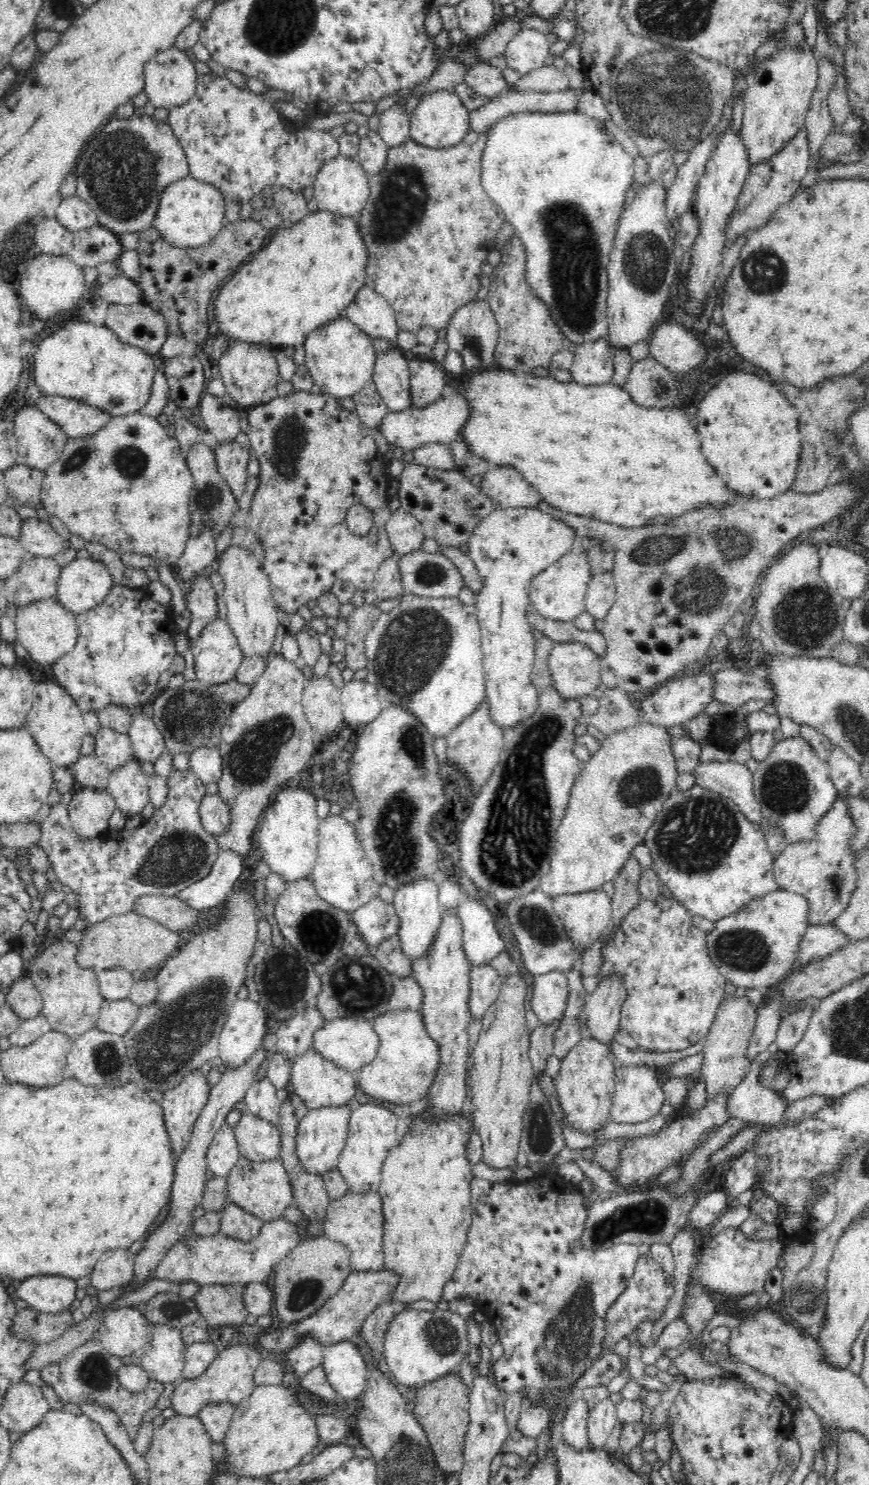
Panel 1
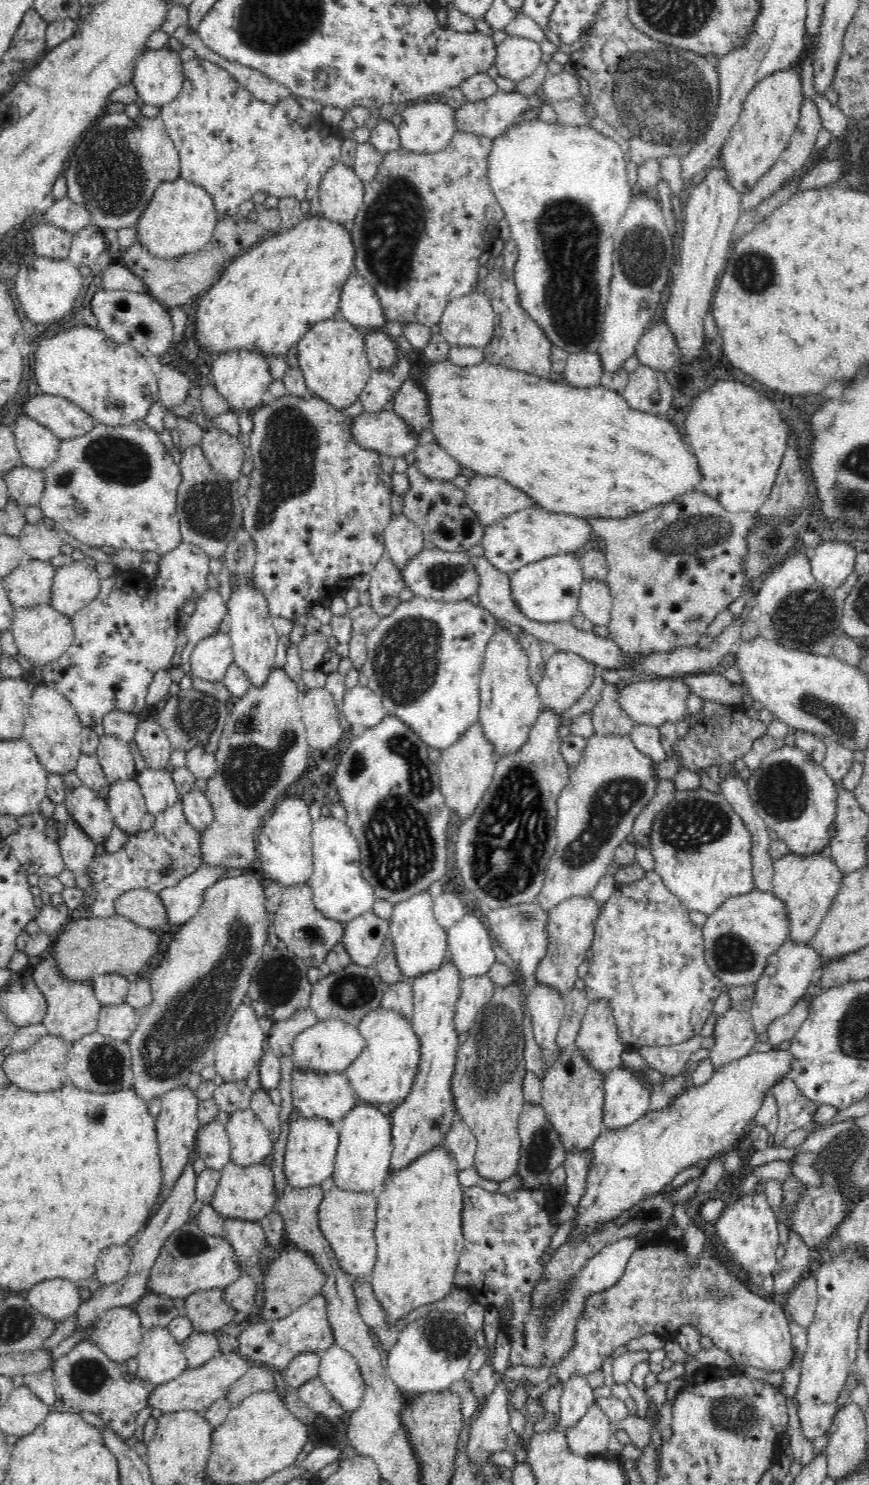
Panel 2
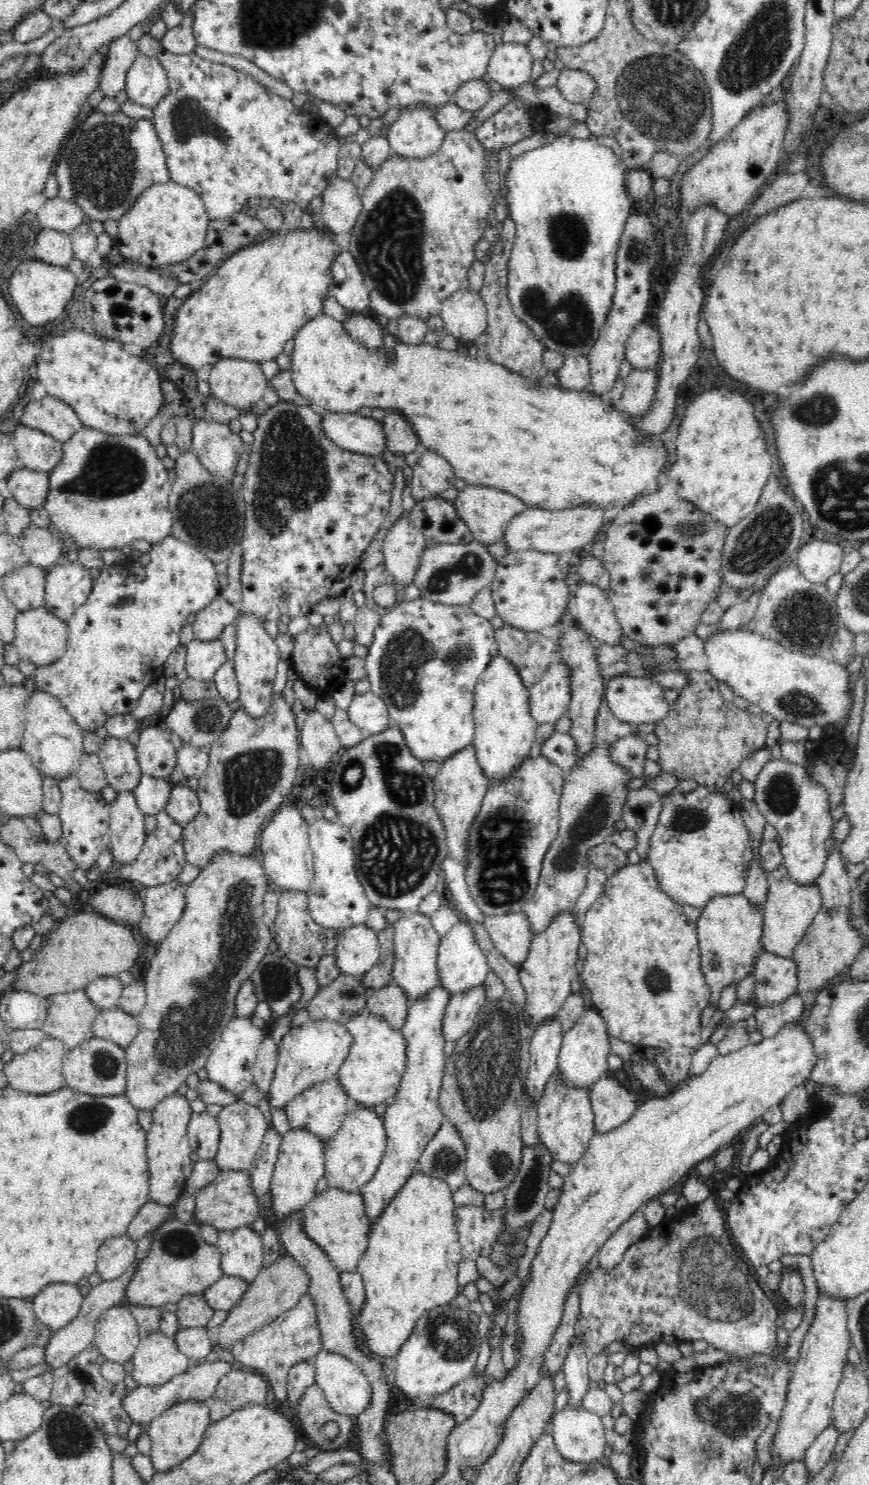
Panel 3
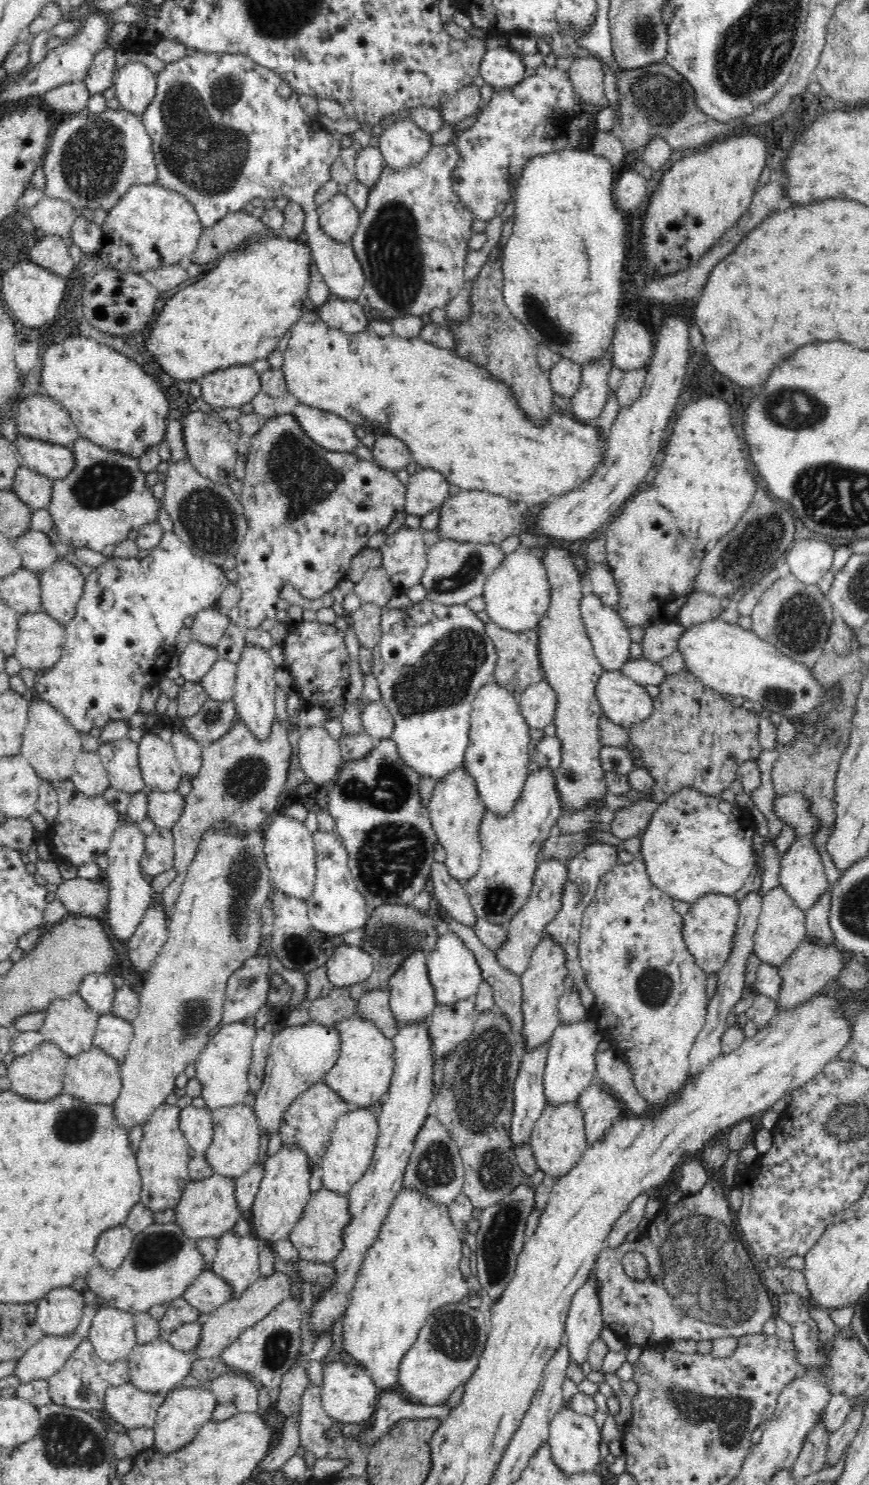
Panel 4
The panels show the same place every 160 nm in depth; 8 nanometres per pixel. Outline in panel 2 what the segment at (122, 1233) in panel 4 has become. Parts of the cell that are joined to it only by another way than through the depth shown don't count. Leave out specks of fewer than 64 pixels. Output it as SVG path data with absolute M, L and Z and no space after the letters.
M112 1244L102 1250L93 1278L97 1278L98 1282L107 1286L122 1280L128 1273L132 1251L127 1244L118 1246Z

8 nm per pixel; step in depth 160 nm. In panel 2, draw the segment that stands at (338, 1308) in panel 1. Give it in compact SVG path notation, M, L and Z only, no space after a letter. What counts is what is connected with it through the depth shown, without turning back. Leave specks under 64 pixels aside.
M317 1294L286 1317L243 1325L238 1336L238 1352L248 1360L254 1360L272 1370L283 1372L297 1354L312 1352L320 1355L330 1346L335 1345L332 1327L326 1314L328 1311L326 1311L324 1295Z

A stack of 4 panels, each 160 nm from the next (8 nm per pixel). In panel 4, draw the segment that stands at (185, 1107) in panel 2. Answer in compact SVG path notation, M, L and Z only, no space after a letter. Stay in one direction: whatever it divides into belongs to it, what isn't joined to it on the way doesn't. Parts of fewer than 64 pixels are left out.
M161 1104L142 1125L142 1140L135 1152L136 1164L142 1177L141 1203L153 1212L174 1210L191 1181L187 1166L192 1157L188 1155L189 1144L178 1125L180 1110L177 1104Z

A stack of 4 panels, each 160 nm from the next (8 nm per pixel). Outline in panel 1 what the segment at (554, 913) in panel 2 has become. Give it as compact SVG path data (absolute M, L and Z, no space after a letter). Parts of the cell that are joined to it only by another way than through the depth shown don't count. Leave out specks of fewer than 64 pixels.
M602 888L553 899L554 911L562 919L568 939L582 954L606 933L611 922L612 899Z

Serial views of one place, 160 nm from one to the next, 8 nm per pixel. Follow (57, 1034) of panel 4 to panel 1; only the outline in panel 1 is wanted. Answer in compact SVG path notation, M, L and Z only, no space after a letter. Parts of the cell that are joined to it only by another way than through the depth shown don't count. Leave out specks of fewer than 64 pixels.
M62 938L50 946L42 946L26 964L26 974L33 980L43 999L42 1014L52 1031L63 1032L71 1038L96 1027L105 999L101 996L97 972L82 968L76 961L78 946Z

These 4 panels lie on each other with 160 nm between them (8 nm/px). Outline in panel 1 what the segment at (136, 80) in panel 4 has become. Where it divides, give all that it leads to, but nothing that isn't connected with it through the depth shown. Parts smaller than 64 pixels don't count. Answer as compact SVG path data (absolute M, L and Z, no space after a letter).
M166 48L146 62L144 91L155 108L174 108L196 92L198 72L185 51Z

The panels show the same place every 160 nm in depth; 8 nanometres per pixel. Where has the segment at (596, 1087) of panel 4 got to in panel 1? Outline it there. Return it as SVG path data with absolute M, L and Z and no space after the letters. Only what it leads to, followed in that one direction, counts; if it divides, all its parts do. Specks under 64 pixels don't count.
M646 1065L616 1066L614 1076L615 1090L612 1096L610 1120L635 1127L637 1123L650 1120L654 1114L660 1113L665 1096L661 1087L663 1078L658 1070Z

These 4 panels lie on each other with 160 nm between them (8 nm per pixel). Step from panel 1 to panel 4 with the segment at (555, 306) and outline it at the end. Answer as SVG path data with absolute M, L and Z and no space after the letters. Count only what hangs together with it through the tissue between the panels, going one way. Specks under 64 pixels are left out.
M564 149L556 152L544 153L528 159L515 188L515 211L513 235L503 250L501 270L503 271L503 300L511 311L532 335L538 343L546 344L550 350L557 352L561 357L568 358L578 366L586 366L586 363L601 359L606 353L610 353L611 342L615 333L615 326L619 319L618 306L622 300L622 272L624 266L624 251L626 250L626 219L625 211L616 207L612 199L612 186L616 180L616 169L608 158L598 156L590 149Z

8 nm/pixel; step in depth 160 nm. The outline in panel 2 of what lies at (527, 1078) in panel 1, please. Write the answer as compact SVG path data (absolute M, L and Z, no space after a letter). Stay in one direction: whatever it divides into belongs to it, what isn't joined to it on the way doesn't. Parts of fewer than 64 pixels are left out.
M516 982L503 987L495 987L490 1002L478 1012L474 1026L468 1030L466 1041L456 1052L456 1070L450 1082L454 1103L456 1103L456 1113L463 1116L464 1122L476 1137L474 1169L484 1178L497 1183L516 1174L521 1151L518 1121L521 1110L526 1106L522 1086L524 1072L526 1072L522 1055L526 1048L526 1036L522 1033L524 1010L520 1006L520 998L522 998L522 991Z

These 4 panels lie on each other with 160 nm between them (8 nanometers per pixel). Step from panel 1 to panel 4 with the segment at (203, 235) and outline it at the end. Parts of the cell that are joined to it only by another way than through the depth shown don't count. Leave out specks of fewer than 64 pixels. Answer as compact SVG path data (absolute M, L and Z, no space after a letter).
M137 184L107 211L99 259L120 271L139 273L182 263L197 250L203 227L186 196L160 184Z

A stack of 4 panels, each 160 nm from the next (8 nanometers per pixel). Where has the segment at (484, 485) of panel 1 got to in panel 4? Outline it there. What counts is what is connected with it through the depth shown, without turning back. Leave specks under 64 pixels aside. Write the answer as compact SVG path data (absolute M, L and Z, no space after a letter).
M460 490L448 496L440 510L439 534L442 538L463 543L500 545L508 536L516 534L524 521L524 515L518 511L515 501L486 491Z

